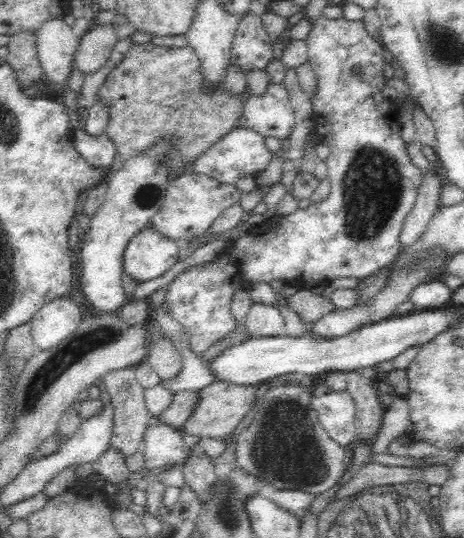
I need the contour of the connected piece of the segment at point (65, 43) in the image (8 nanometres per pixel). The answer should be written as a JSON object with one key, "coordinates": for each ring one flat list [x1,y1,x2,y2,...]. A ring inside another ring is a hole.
{"coordinates":[[54,17,42,24,35,33,35,44,46,82,65,88,78,43,78,36,63,17]]}

